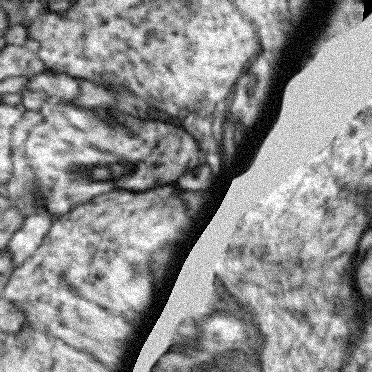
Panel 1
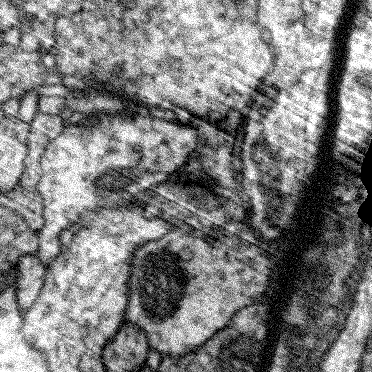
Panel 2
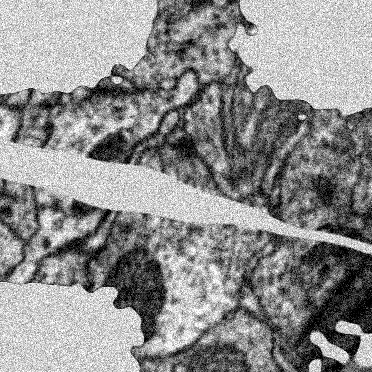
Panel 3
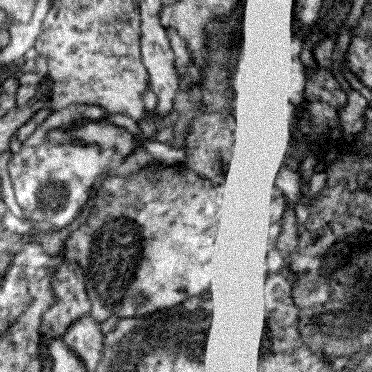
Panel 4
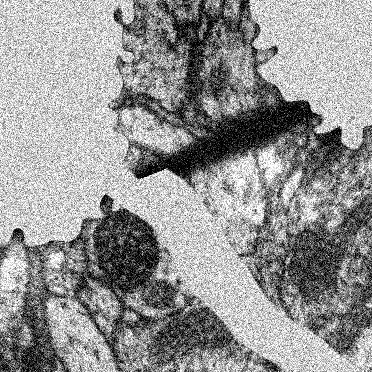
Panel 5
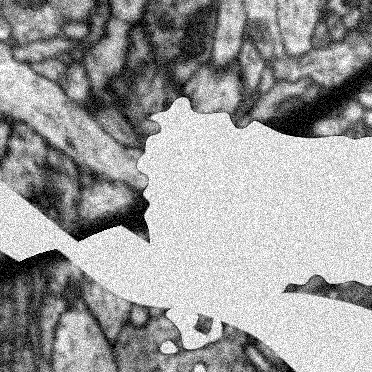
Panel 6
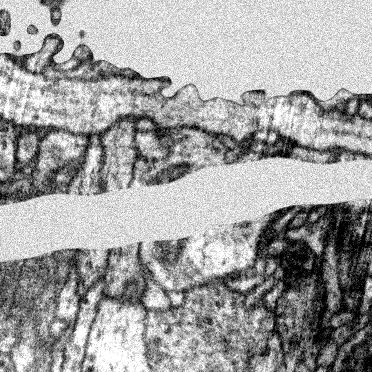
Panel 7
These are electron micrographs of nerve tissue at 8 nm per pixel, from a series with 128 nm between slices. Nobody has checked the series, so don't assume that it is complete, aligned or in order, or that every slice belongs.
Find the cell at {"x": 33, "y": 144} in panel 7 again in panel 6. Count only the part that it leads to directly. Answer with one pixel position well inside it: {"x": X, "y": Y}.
{"x": 58, "y": 158}

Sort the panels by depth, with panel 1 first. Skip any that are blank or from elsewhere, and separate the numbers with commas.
1, 2, 3, 4, 5, 6, 7

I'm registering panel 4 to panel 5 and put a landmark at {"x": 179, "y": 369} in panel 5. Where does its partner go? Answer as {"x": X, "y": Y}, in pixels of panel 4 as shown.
{"x": 157, "y": 363}

